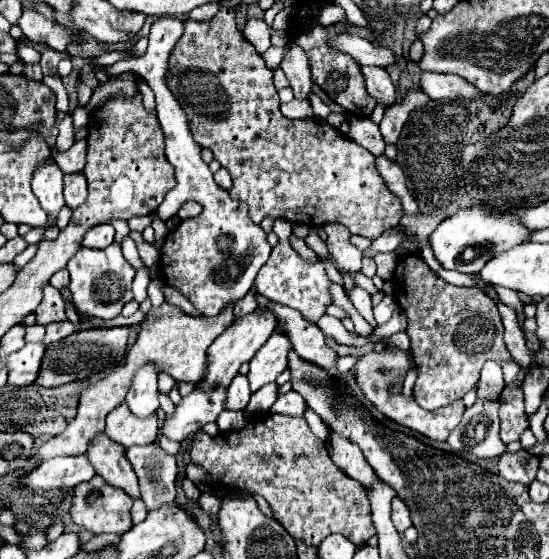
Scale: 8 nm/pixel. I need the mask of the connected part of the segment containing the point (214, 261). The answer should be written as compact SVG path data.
M158 18L150 28L150 42L146 54L140 58L122 60L112 66L106 66L106 74L118 76L130 68L136 74L140 74L154 90L156 112L166 138L166 158L176 170L176 188L166 194L156 212L160 219L166 222L177 215L184 202L196 200L202 204L202 212L196 218L182 220L176 226L176 230L168 234L162 246L162 260L158 272L164 278L164 282L172 288L178 288L178 292L184 298L188 298L200 314L212 316L218 314L224 308L224 304L236 302L252 288L254 278L258 270L266 264L272 248L266 242L266 232L248 218L248 208L242 202L230 198L228 190L220 188L214 182L212 172L200 158L200 146L192 142L186 114L180 110L176 98L166 88L164 78L168 70L168 56L180 40L182 32L184 22L176 18Z

